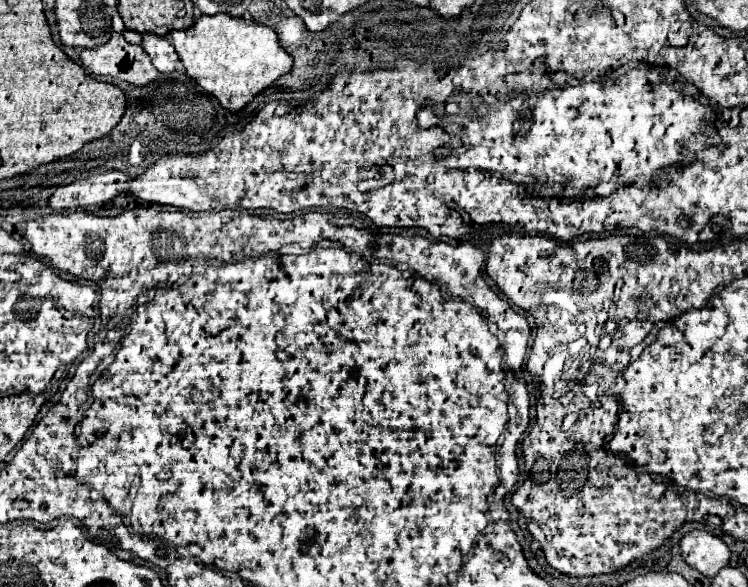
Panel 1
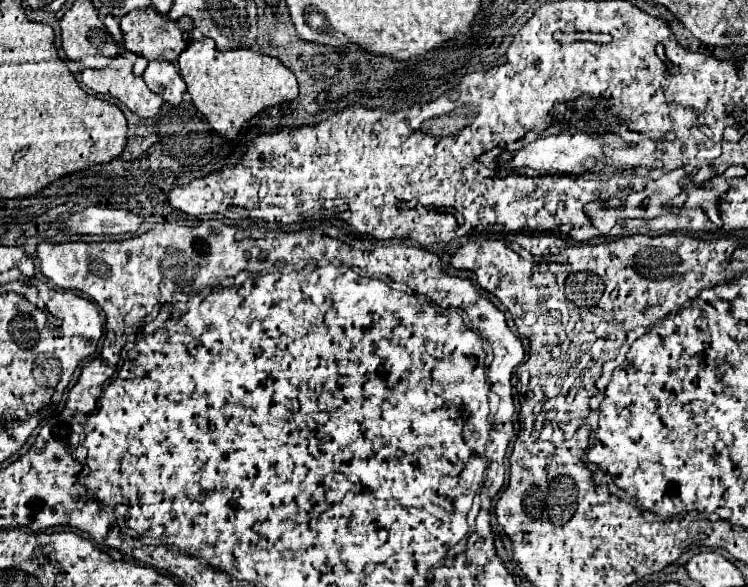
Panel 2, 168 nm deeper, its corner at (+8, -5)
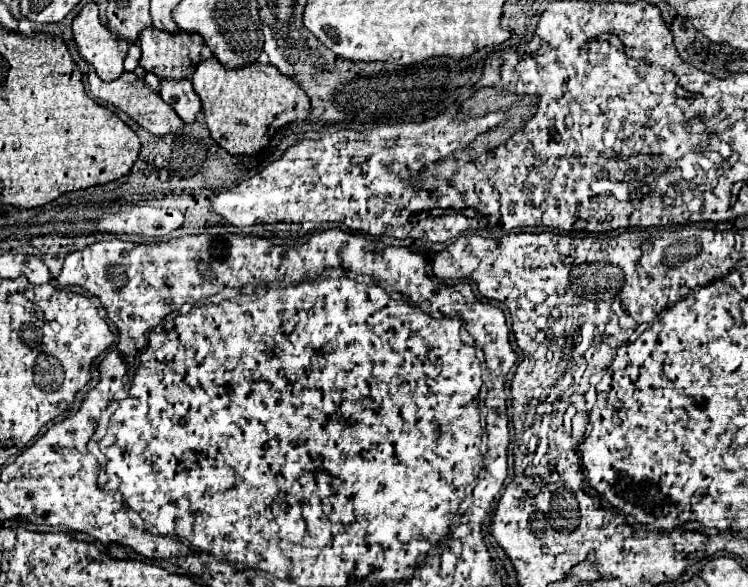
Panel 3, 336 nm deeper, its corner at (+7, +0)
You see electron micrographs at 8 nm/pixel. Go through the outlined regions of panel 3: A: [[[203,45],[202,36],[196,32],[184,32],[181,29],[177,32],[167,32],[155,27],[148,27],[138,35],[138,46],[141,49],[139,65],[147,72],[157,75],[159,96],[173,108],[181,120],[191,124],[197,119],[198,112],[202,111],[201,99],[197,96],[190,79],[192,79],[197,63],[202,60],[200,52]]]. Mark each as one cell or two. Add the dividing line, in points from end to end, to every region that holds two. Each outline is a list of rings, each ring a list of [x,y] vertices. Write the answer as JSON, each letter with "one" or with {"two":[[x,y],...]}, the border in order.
{"A":{"two":[[159,79],[174,78],[189,79]]}}

